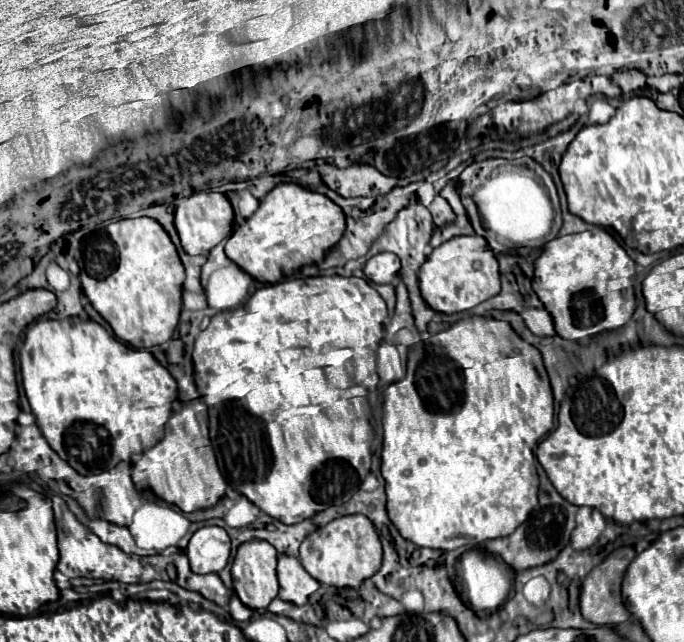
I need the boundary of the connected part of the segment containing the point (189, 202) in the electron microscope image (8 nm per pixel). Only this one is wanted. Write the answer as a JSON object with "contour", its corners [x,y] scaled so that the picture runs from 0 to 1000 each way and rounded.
{"contour":[[[287,299],[278,308],[263,312],[263,318],[257,321],[260,368],[266,377],[266,386],[281,399],[307,393],[316,380],[322,380],[327,371],[333,371],[339,361],[339,343],[342,343],[342,327],[339,327],[333,308],[319,299],[307,299],[307,302]]]}

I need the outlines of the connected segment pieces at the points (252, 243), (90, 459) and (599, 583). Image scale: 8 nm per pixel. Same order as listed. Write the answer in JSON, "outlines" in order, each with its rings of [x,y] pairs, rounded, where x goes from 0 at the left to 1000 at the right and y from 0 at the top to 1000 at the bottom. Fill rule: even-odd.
{"outlines":[[[[406,287],[380,312],[377,327],[333,371],[330,399],[368,427],[368,433],[401,442],[439,414],[471,408],[477,393],[500,371],[503,355],[503,330],[480,305],[436,287]]],[[[114,492],[91,495],[91,498],[56,498],[53,505],[47,505],[41,511],[41,517],[38,517],[38,530],[35,530],[35,539],[29,545],[29,579],[32,579],[35,611],[41,617],[47,642],[53,648],[53,660],[61,670],[64,682],[79,698],[79,704],[85,704],[85,710],[91,717],[96,717],[111,735],[117,735],[123,741],[129,741],[135,735],[146,735],[146,732],[161,732],[173,720],[190,717],[193,707],[211,704],[211,701],[222,698],[228,688],[234,688],[234,682],[240,682],[240,664],[243,664],[243,657],[246,657],[246,651],[251,645],[251,626],[260,617],[257,592],[246,583],[246,576],[240,576],[240,570],[234,570],[234,564],[228,564],[228,558],[216,545],[196,545],[196,542],[178,536],[175,530],[170,530],[143,502],[137,502],[137,498],[117,498]]],[[[909,850],[860,891],[860,897],[851,907],[851,922],[848,922],[848,950],[857,966],[863,966],[874,975],[901,975],[921,963],[921,953],[915,950],[915,944],[909,938],[906,910],[909,910],[909,897],[915,891],[915,885],[927,866],[930,866],[930,860],[924,850]]]]}

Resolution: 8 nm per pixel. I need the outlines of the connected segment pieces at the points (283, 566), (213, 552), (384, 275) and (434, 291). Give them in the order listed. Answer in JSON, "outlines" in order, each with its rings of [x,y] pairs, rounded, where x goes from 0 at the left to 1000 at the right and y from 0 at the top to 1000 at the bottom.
{"outlines":[[[[418,863],[406,866],[406,907],[406,928],[433,944],[447,941],[450,928],[468,916],[468,910],[442,885],[439,872]]],[[[322,819],[289,822],[272,850],[272,866],[287,894],[322,891],[336,869],[336,838],[330,826]]],[[[573,393],[550,396],[532,414],[535,433],[547,442],[570,442],[573,433],[582,427],[582,421],[585,421],[585,405]]],[[[664,368],[655,377],[632,389],[611,424],[614,455],[626,477],[637,486],[664,489],[678,486],[731,455],[728,408],[716,393],[716,383],[702,368]]]]}

